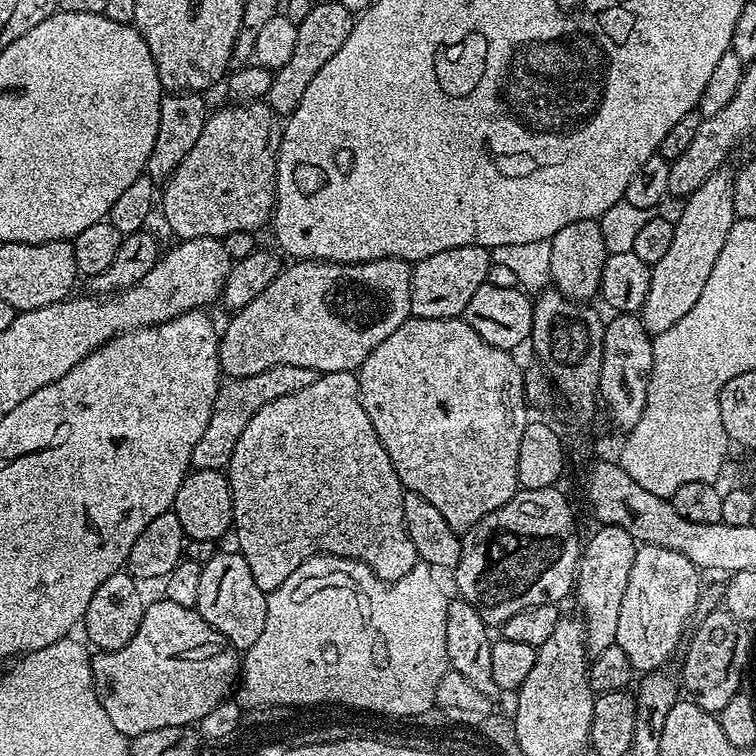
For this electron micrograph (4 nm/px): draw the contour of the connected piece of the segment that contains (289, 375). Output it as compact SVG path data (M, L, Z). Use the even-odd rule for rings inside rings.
M270 366L270 370L262 370L262 374L250 374L250 378L225 379L214 398L214 410L210 414L206 434L202 434L194 446L192 468L215 472L227 469L234 454L234 446L238 446L238 438L242 438L242 430L246 430L250 418L254 418L254 414L258 414L266 402L274 402L274 398L286 398L286 394L298 394L298 390L306 390L306 386L310 386L317 375L306 366Z

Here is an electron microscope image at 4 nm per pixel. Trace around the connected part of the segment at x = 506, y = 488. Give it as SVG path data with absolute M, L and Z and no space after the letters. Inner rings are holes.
M410 318L386 342L378 345L362 362L358 369L358 379L360 381L360 401L382 442L386 446L386 454L390 454L390 462L394 462L394 470L398 474L400 484L409 492L422 494L430 506L434 506L442 513L442 518L450 522L450 526L458 533L465 533L486 514L498 510L518 490L518 445L522 443L522 430L526 430L530 419L529 405L526 403L524 394L524 372L516 365L515 355L512 352L504 352L498 346L490 346L490 342L482 342L474 330L462 318L454 320L427 320L426 318Z

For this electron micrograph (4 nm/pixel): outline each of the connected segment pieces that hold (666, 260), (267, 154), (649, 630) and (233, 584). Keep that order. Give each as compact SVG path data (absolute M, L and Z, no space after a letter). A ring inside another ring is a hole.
M721 167L694 194L684 201L684 209L680 217L675 217L674 242L662 254L662 259L651 265L652 277L650 290L646 294L646 302L642 309L642 319L649 334L659 334L670 330L678 318L694 310L694 302L702 295L706 281L714 270L714 262L718 262L718 254L722 254L722 245L726 243L726 234L730 234L732 223L736 221L734 210L734 179L727 167Z
M253 100L251 102L232 102L229 108L220 108L209 115L206 126L202 126L202 134L198 142L190 149L190 154L182 158L178 170L163 185L162 208L164 204L164 220L168 223L170 231L180 240L193 240L194 238L210 238L211 236L222 238L234 230L246 230L247 232L259 233L260 227L267 225L272 218L272 209L276 206L276 155L280 149L280 134L282 131L281 117L264 100Z
M657 544L637 547L634 566L626 582L626 594L622 597L622 610L618 613L615 643L637 673L659 672L675 654L688 619L697 615L696 603L702 591L700 576L701 569L690 562L686 554L678 554L678 550L666 550L666 546Z
M217 550L210 562L202 564L202 578L198 585L196 613L205 620L222 638L226 638L237 650L247 650L258 642L263 628L266 627L265 592L258 590L254 574L250 574L250 565L240 551L224 552Z

